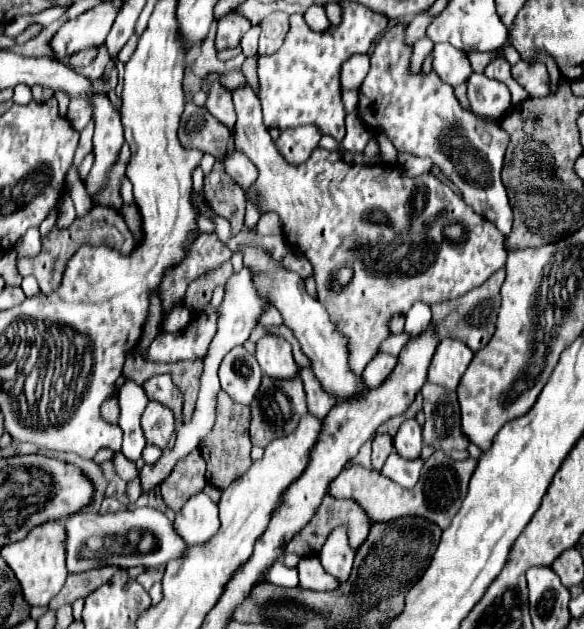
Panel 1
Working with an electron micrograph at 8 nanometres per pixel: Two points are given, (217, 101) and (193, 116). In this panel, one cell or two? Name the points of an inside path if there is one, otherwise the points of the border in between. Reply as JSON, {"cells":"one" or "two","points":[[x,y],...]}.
{"cells":"two","points":[[206,106],[206,109],[218,121],[221,121],[222,125],[225,125],[229,129],[232,141]]}

